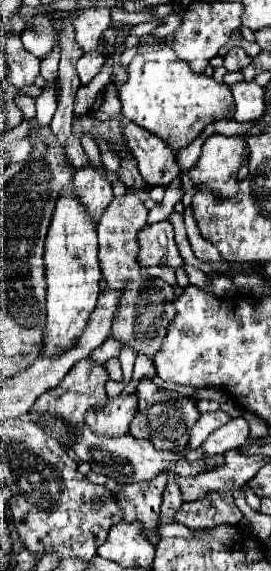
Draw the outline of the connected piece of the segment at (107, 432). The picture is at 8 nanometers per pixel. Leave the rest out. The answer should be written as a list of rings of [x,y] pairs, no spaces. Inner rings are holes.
[[[115,396],[107,400],[103,410],[87,412],[85,422],[89,430],[97,436],[123,436],[129,432],[129,424],[137,412],[137,398],[131,396]]]

